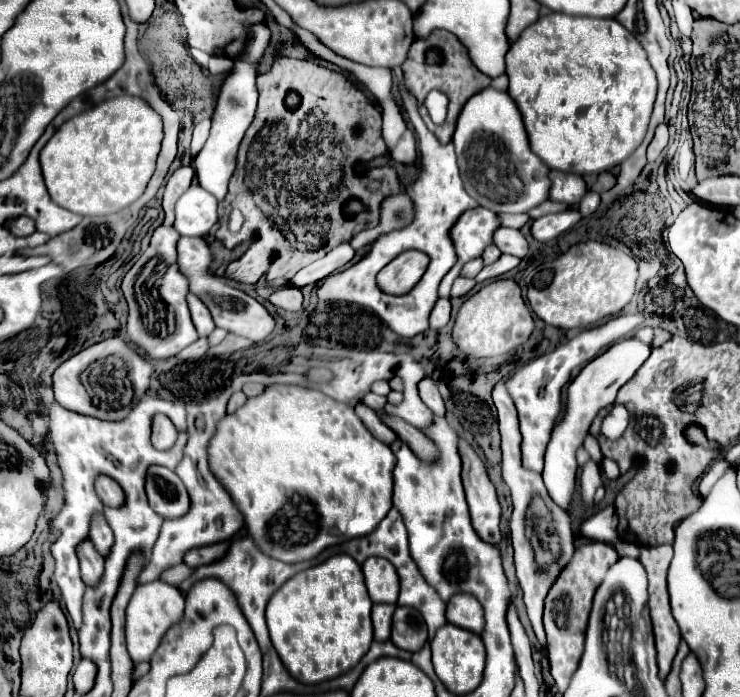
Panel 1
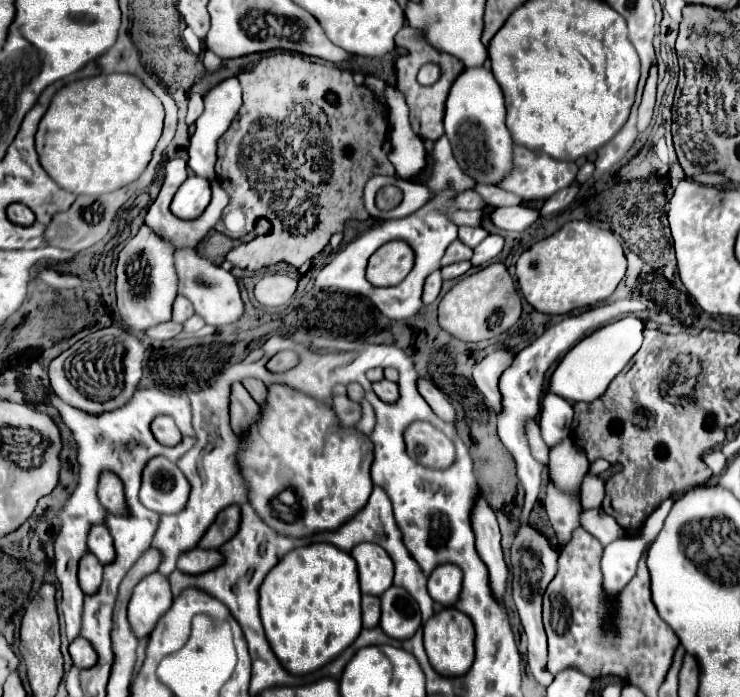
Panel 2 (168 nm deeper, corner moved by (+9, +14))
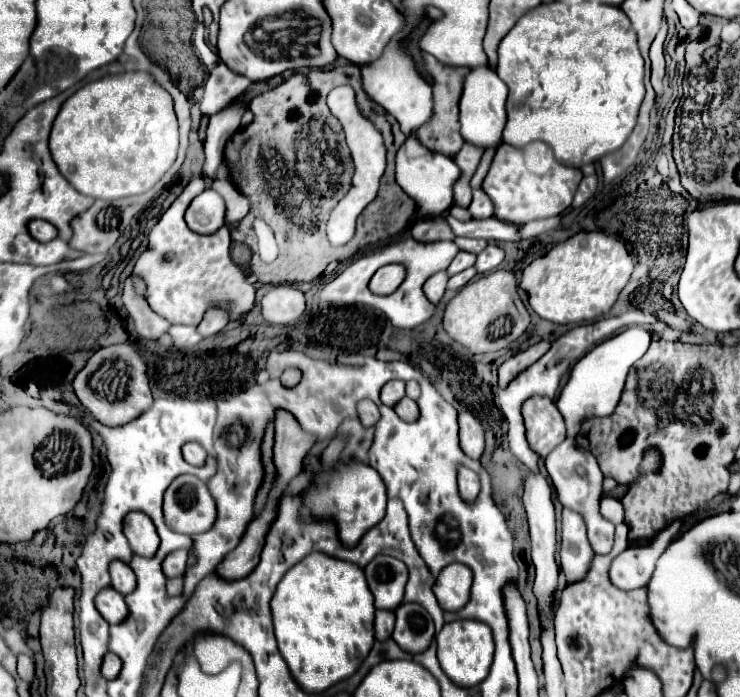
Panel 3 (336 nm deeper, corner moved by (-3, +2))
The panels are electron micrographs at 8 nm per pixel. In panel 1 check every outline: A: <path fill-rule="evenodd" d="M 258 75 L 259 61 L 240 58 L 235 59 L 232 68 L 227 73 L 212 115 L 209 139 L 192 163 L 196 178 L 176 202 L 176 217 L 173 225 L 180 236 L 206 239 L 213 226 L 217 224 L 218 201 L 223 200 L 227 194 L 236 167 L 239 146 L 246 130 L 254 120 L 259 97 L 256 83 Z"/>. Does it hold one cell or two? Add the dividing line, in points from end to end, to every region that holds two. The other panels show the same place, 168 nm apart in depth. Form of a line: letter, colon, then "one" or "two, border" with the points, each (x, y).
A: two, border (195, 179), (206, 189), (218, 200)

